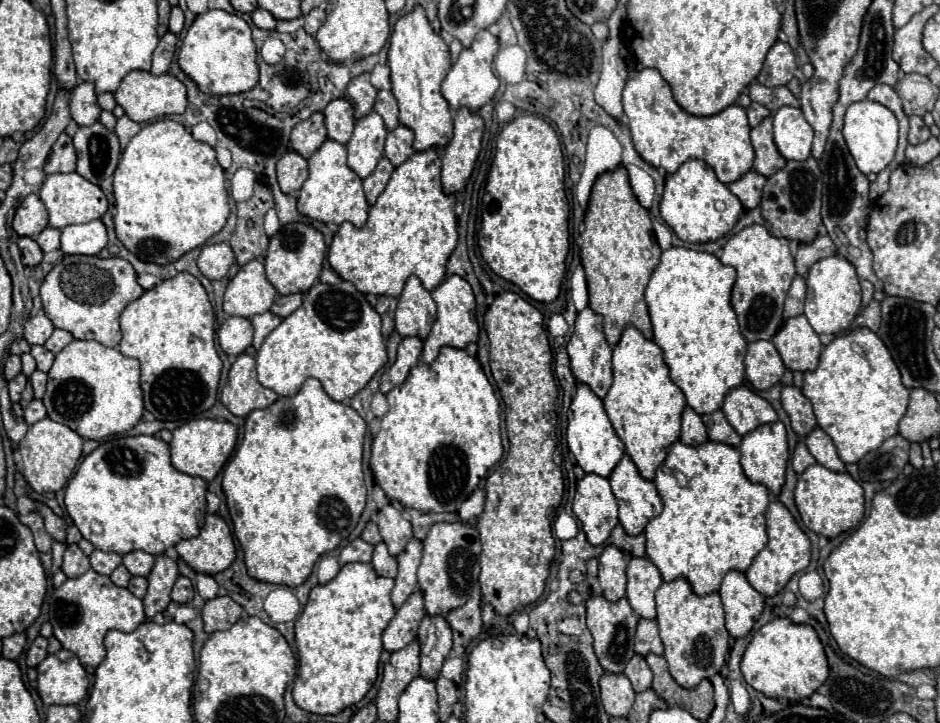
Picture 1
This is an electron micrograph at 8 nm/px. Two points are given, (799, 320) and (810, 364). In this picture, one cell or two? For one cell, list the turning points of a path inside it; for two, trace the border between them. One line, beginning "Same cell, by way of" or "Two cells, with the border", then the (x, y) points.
Same cell, by way of (805, 335)

